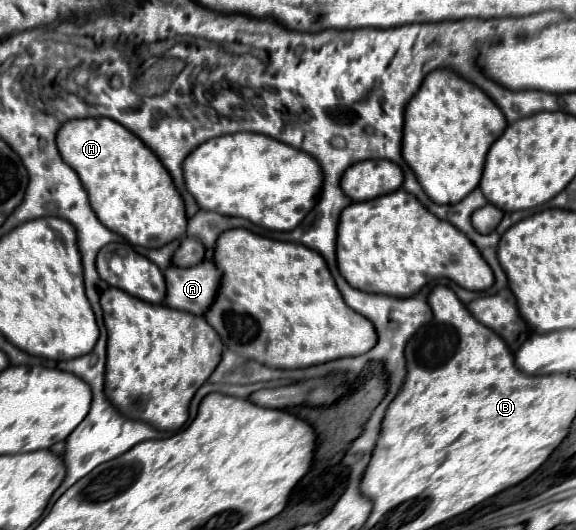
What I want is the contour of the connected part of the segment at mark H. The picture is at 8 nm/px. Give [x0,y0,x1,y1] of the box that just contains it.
[57,119,187,247]

